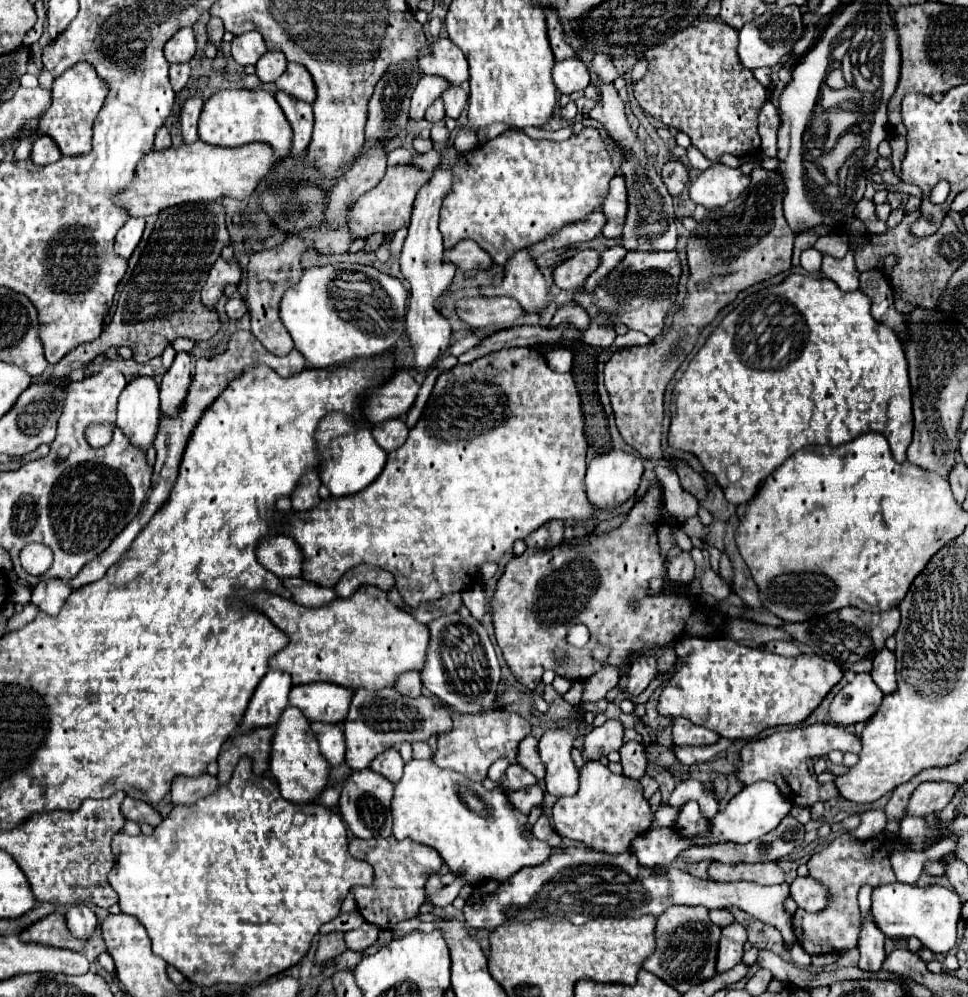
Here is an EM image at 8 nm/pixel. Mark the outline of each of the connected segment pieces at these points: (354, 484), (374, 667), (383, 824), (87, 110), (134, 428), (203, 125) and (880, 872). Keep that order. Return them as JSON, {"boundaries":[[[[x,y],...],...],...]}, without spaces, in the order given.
{"boundaries":[[[[331,413],[325,415],[317,427],[315,443],[317,443],[317,457],[319,457],[319,479],[331,491],[333,497],[351,495],[363,491],[371,485],[385,467],[387,453],[377,445],[371,435],[369,423],[355,421],[351,415],[345,413]]],[[[363,585],[351,597],[347,599],[337,597],[331,603],[323,607],[315,607],[315,609],[307,609],[291,599],[283,599],[271,593],[255,593],[255,595],[249,593],[245,599],[249,607],[269,617],[269,621],[277,625],[289,637],[289,645],[269,659],[269,667],[277,671],[277,665],[279,665],[279,671],[291,675],[293,685],[329,681],[329,683],[343,685],[349,689],[363,687],[369,691],[379,691],[383,687],[393,687],[395,679],[401,673],[421,671],[423,667],[423,655],[427,651],[427,627],[421,625],[407,611],[397,609],[393,603],[389,603],[385,593],[379,591],[377,587]]],[[[371,769],[353,771],[345,779],[345,787],[339,799],[339,811],[351,833],[359,839],[373,839],[373,837],[389,837],[391,833],[391,799],[393,799],[393,783],[383,779],[379,773]]],[[[77,63],[57,77],[51,85],[51,107],[41,115],[37,133],[49,135],[61,149],[63,155],[85,155],[91,151],[93,121],[107,97],[107,83],[99,79],[97,71],[89,63]]],[[[135,377],[127,383],[117,405],[117,425],[131,439],[131,443],[141,449],[147,449],[153,443],[159,427],[159,387],[153,377]]],[[[225,89],[213,93],[201,111],[199,117],[199,139],[209,145],[247,145],[253,141],[261,141],[271,145],[275,151],[275,159],[281,163],[291,151],[293,131],[283,115],[283,109],[275,101],[275,97],[265,89]]],[[[841,833],[835,841],[831,841],[821,853],[815,853],[811,861],[807,863],[809,875],[819,879],[831,889],[833,901],[831,905],[821,913],[807,913],[803,909],[797,909],[793,915],[793,933],[797,937],[797,943],[811,955],[821,953],[837,953],[843,949],[851,949],[857,945],[859,939],[859,905],[857,905],[857,893],[863,885],[883,885],[893,883],[895,873],[889,863],[891,853],[899,851],[903,847],[903,841],[899,835],[893,833],[881,833],[873,839],[859,841],[851,837],[849,833]]]]}

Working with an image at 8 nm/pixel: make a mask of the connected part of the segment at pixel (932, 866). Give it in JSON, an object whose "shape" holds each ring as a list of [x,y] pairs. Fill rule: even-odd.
{"shape":[[[927,861],[923,865],[923,871],[927,875],[937,875],[937,877],[943,877],[945,869],[947,869],[947,861]]]}

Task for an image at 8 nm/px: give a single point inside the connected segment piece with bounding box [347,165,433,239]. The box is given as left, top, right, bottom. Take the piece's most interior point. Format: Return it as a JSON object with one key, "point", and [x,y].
{"point":[387,208]}

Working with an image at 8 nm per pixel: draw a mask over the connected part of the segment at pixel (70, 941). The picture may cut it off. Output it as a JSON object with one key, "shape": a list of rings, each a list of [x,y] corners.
{"shape":[[[51,913],[45,919],[41,919],[39,923],[27,927],[19,939],[23,939],[23,943],[39,943],[39,945],[47,945],[47,947],[57,947],[57,949],[71,949],[71,951],[83,951],[85,943],[75,939],[67,925],[65,925],[65,917],[59,913]]]}

